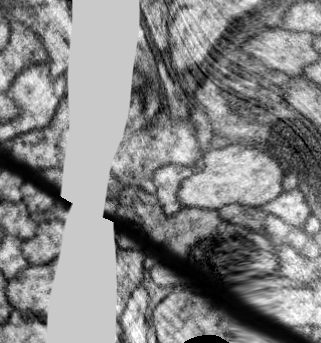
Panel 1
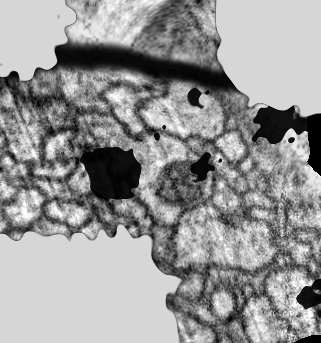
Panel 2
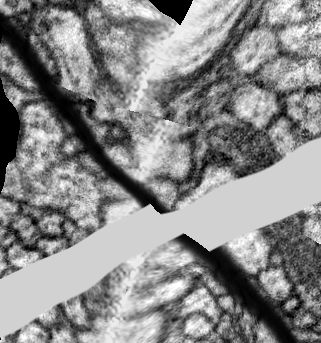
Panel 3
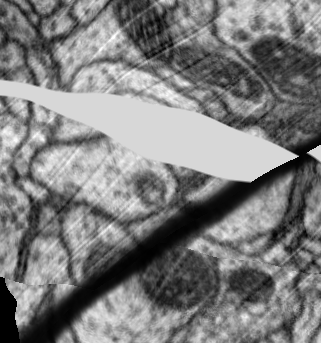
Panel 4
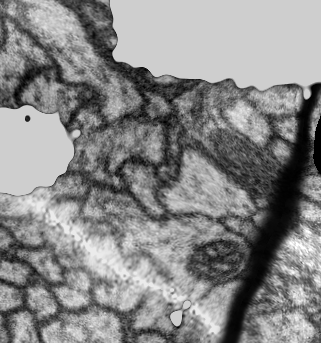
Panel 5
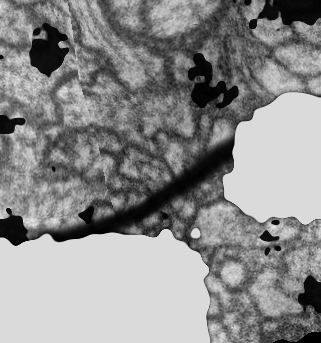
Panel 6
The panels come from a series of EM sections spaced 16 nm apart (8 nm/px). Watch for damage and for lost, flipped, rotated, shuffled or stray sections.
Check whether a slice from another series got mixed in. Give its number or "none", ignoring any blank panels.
4

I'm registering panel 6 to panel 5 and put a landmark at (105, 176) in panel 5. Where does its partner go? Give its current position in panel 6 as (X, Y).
(141, 139)

